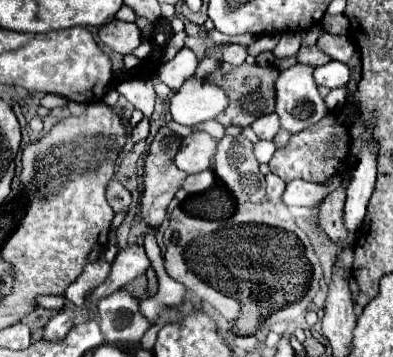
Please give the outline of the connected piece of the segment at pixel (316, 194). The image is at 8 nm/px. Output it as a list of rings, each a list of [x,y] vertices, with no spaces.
[[[292,180],[286,184],[286,192],[282,196],[282,202],[286,206],[318,206],[328,194],[330,186],[306,182],[306,180]]]

